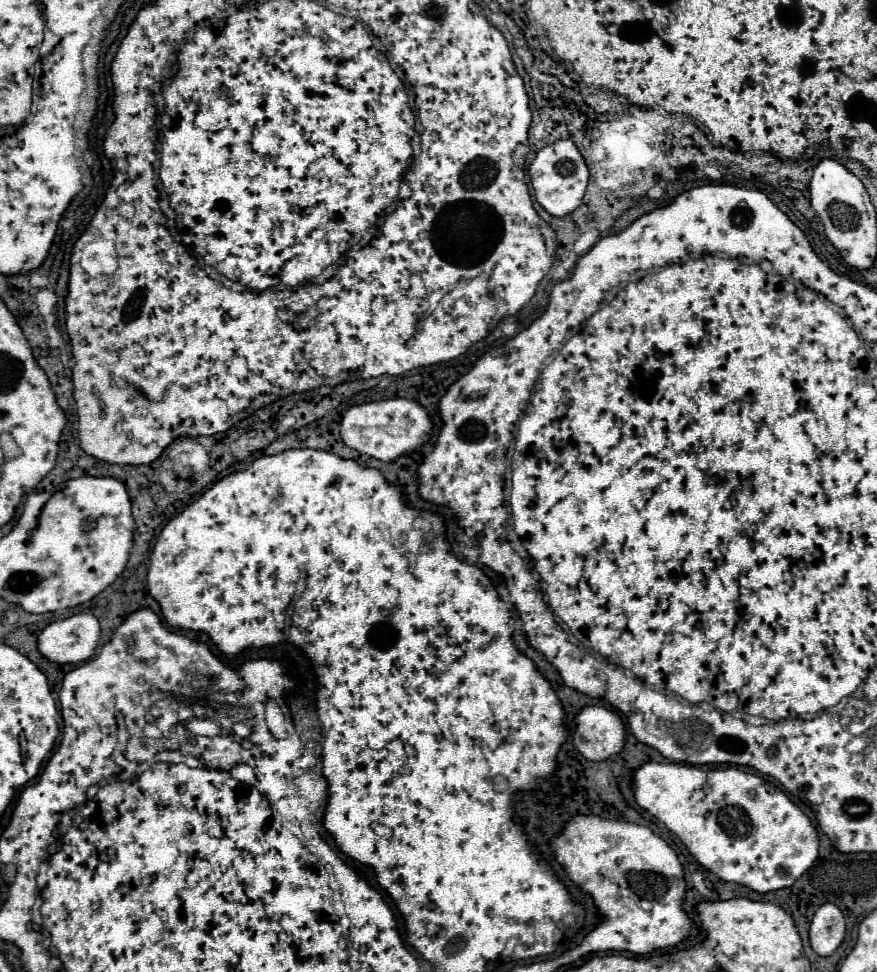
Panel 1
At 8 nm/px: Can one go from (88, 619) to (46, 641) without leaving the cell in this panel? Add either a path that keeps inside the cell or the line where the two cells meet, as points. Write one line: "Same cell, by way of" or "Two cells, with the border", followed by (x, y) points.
Same cell, by way of (64, 628)

